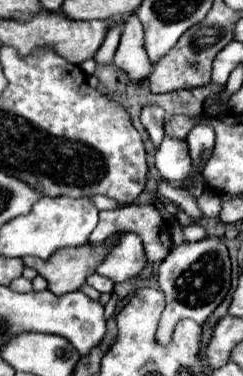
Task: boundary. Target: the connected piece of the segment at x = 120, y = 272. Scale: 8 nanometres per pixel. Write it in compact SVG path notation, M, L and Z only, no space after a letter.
M122 234L116 236L114 244L110 246L104 260L96 266L96 272L108 276L114 282L124 282L134 278L146 264L144 250L140 238L136 234Z

